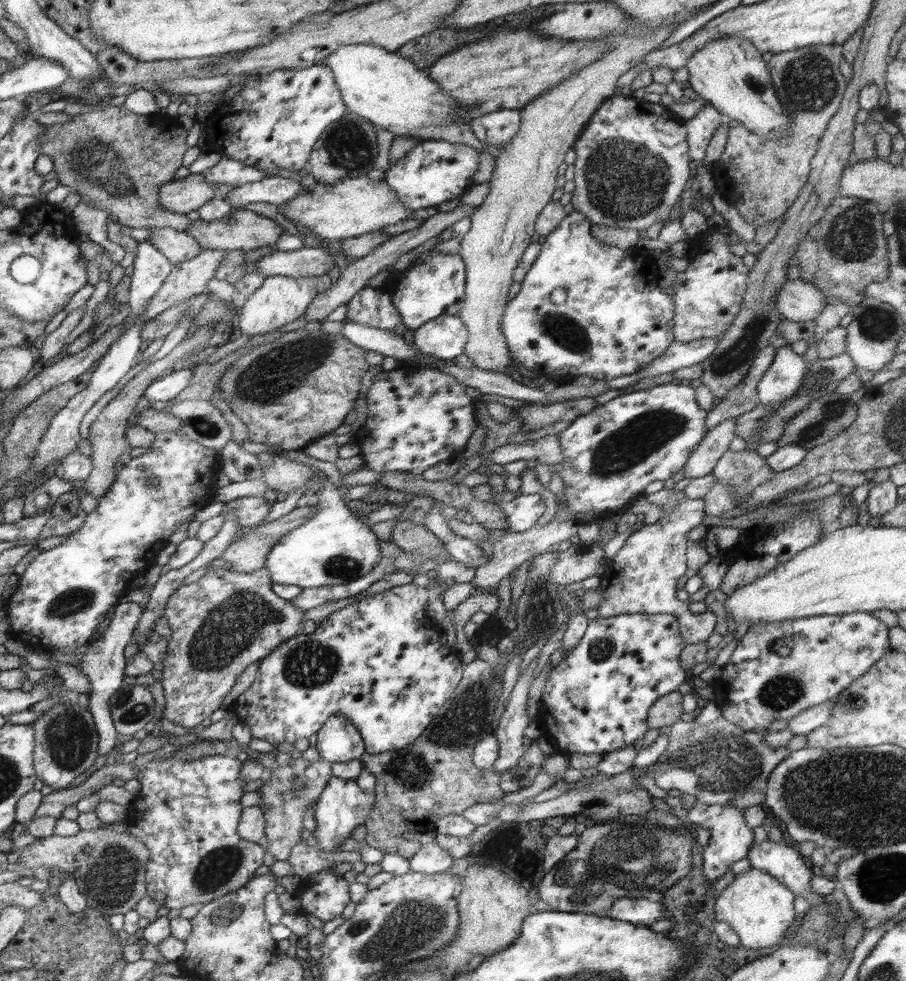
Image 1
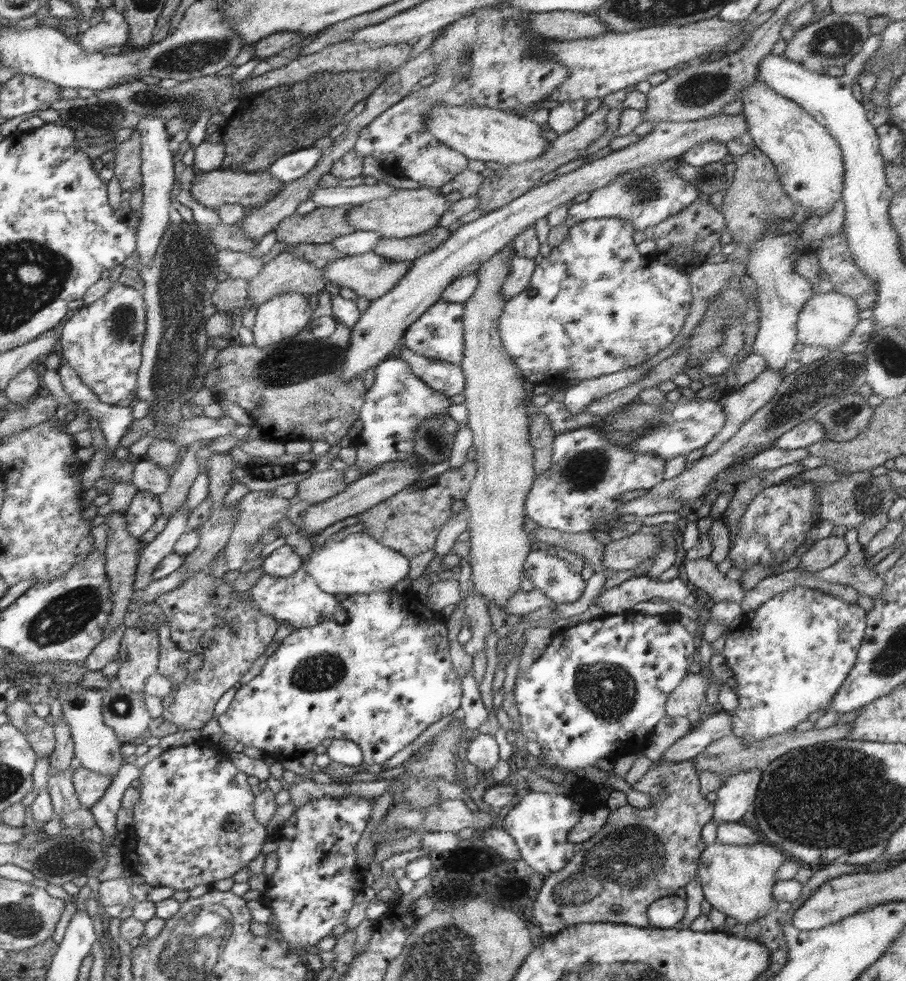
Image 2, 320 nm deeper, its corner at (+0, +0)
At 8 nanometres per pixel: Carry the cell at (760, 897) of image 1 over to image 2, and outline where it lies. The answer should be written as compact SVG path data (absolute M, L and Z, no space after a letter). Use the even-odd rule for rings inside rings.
M716 840L715 844L705 846L705 850L700 854L698 862L697 881L700 882L704 892L704 898L711 904L711 908L716 908L726 916L736 919L738 923L750 924L756 918L768 916L768 910L772 906L772 887L776 884L775 872L784 862L791 858L785 852L769 843L752 844L752 846L732 846L722 844Z

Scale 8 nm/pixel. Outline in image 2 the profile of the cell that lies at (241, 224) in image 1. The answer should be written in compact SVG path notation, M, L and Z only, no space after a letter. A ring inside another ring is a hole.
M345 204L334 208L317 207L305 215L296 212L285 218L273 232L277 234L278 242L286 242L291 246L326 244L330 240L355 231L347 221L351 208L353 208L351 204Z

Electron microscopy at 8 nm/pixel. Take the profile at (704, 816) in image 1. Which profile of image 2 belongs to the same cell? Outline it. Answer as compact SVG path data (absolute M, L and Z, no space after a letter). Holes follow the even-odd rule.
M752 769L728 777L726 784L717 790L718 796L713 803L712 821L715 821L716 824L742 822L746 812L750 812L754 808L761 771Z

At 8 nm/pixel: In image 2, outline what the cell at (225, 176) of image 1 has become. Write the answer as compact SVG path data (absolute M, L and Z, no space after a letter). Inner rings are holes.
M313 146L303 148L281 156L266 171L284 183L298 180L316 166L321 159L321 153L320 148Z

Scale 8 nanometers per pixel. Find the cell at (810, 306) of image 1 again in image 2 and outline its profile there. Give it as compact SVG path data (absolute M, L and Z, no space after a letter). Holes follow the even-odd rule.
M836 291L816 292L810 300L806 301L798 315L798 323L796 323L798 341L805 346L826 347L831 355L836 355L837 350L852 337L859 322L858 313L859 308L850 296Z

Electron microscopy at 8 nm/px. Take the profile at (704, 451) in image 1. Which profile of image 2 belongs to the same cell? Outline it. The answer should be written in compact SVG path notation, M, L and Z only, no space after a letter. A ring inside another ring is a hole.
M764 370L756 380L744 384L740 390L733 393L726 391L724 412L726 422L722 430L714 436L714 439L704 448L703 457L710 456L719 450L736 434L740 427L755 413L758 412L778 391L785 375L774 370Z

